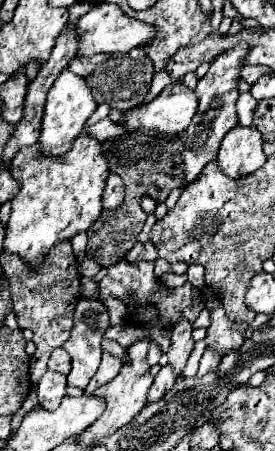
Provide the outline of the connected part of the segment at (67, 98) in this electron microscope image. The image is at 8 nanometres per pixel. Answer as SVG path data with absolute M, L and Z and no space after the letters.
M68 69L62 71L48 91L48 103L40 133L40 145L44 147L44 155L64 155L68 149L72 149L72 141L82 133L86 119L96 111L96 107L98 103L94 101L86 81Z

